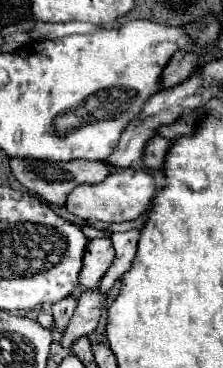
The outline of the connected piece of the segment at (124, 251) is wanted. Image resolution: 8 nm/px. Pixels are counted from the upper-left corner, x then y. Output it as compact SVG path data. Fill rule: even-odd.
M132 228L128 232L112 234L112 242L114 242L114 248L116 248L116 260L100 282L102 292L108 292L114 286L114 282L130 268L130 264L134 260L134 254L136 254L138 238L140 238L140 228Z

